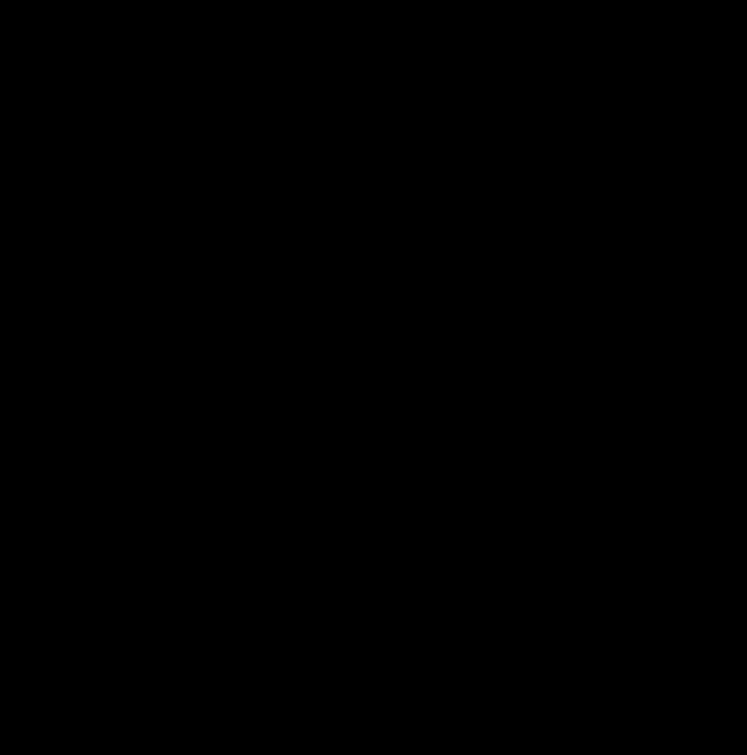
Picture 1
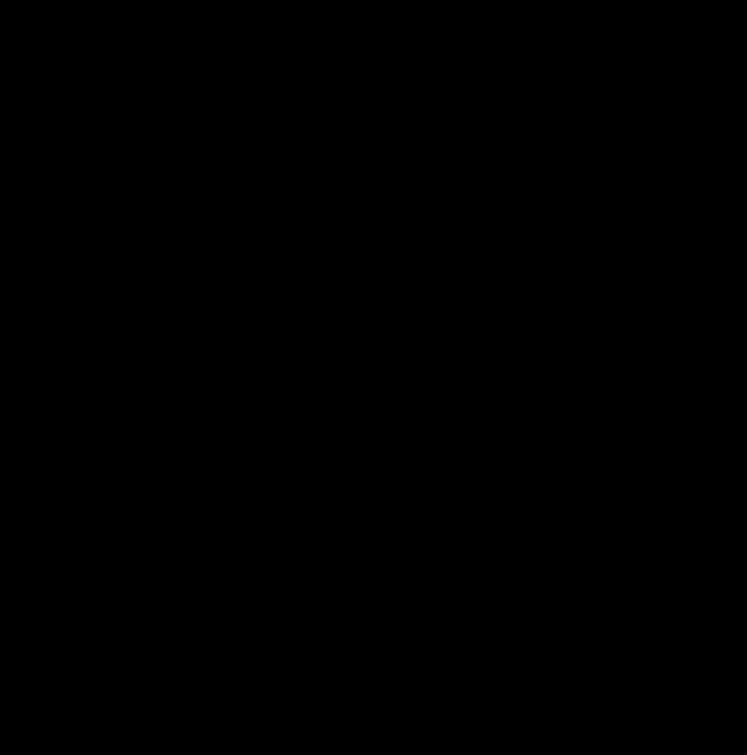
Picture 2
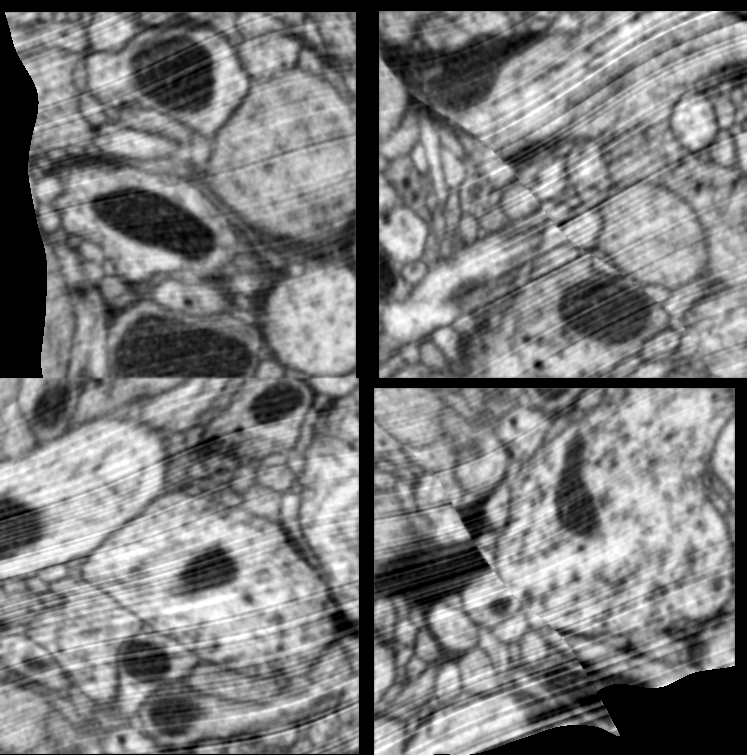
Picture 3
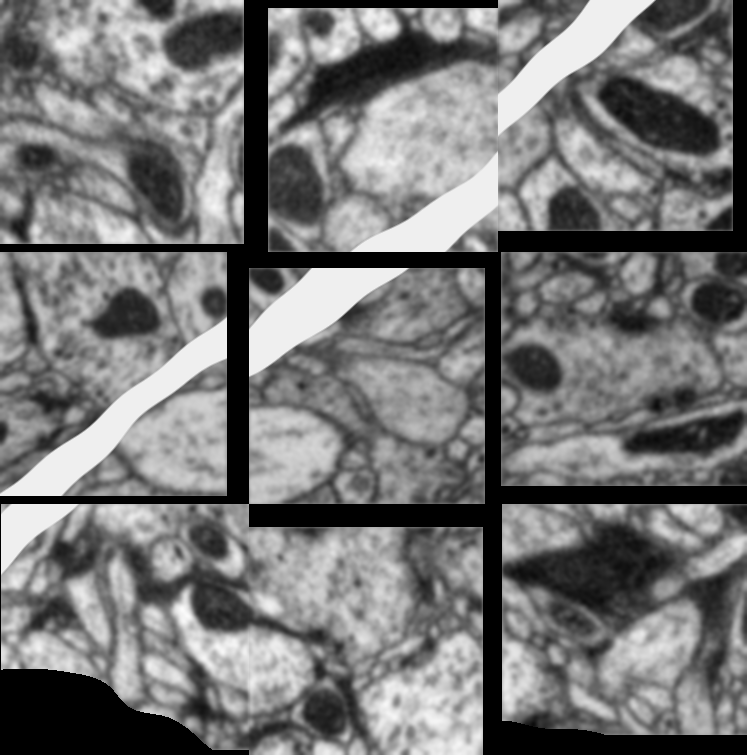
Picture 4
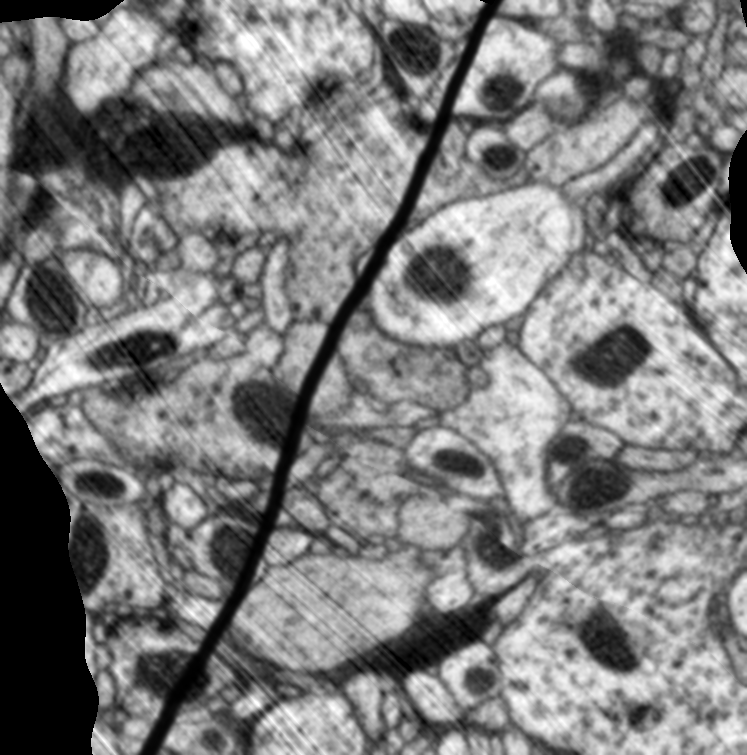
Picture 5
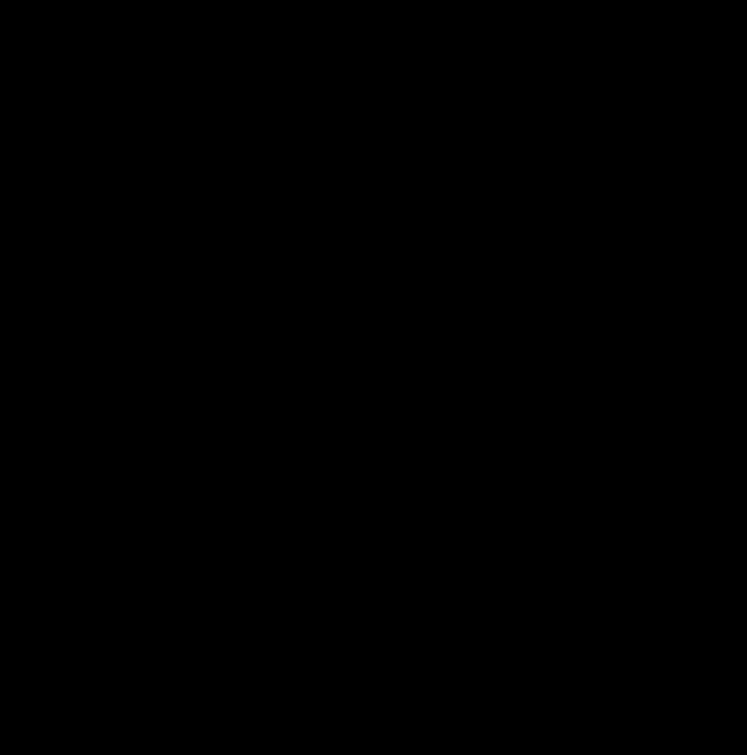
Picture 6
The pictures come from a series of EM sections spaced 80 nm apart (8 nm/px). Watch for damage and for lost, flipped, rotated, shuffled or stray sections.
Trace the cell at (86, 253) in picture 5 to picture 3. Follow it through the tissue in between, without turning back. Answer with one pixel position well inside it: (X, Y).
(403, 235)

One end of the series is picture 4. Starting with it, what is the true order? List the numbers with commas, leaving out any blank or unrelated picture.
4, 5, 3

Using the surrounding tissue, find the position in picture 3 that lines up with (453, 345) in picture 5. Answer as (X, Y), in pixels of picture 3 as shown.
(16, 579)

